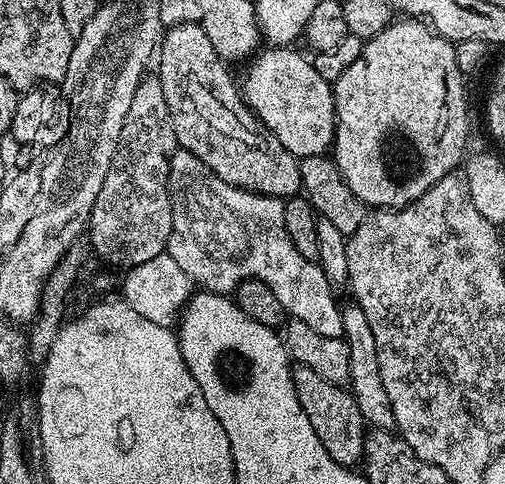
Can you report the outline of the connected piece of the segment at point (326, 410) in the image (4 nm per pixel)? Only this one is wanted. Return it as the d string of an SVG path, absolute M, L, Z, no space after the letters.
M299 365L292 367L292 380L294 393L306 417L310 417L310 425L314 425L314 433L318 433L318 441L322 441L326 453L330 453L330 457L334 457L338 465L355 468L364 457L366 424L351 390L339 383L322 381L322 377L314 373L314 369Z

